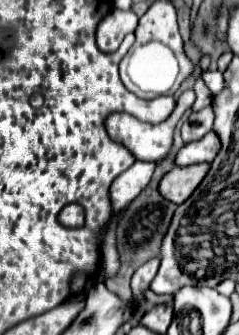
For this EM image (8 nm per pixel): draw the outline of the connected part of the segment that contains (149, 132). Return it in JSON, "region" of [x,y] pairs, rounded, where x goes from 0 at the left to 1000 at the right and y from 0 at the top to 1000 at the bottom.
{"region":[[[774,272],[749,290],[724,343],[699,361],[682,361],[674,373],[573,361],[565,349],[548,349],[531,337],[473,337],[448,355],[448,397],[473,421],[531,439],[540,457],[556,457],[556,469],[573,469],[573,475],[682,481],[724,427],[732,367],[757,355],[774,325],[799,325],[808,307],[816,307],[816,278]]]}

